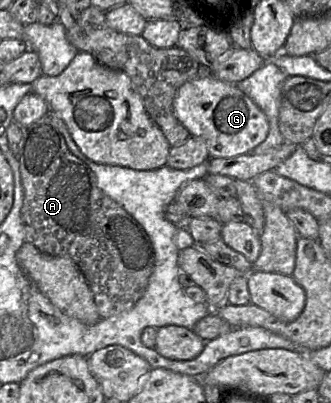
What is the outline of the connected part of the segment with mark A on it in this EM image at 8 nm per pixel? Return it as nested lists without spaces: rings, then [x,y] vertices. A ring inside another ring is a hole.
[[[50,111],[24,128],[19,163],[24,189],[21,221],[25,242],[48,255],[69,256],[86,278],[101,318],[131,309],[145,293],[154,268],[155,253],[151,239],[130,213],[98,187],[91,168],[71,153],[64,136],[50,117]]]

